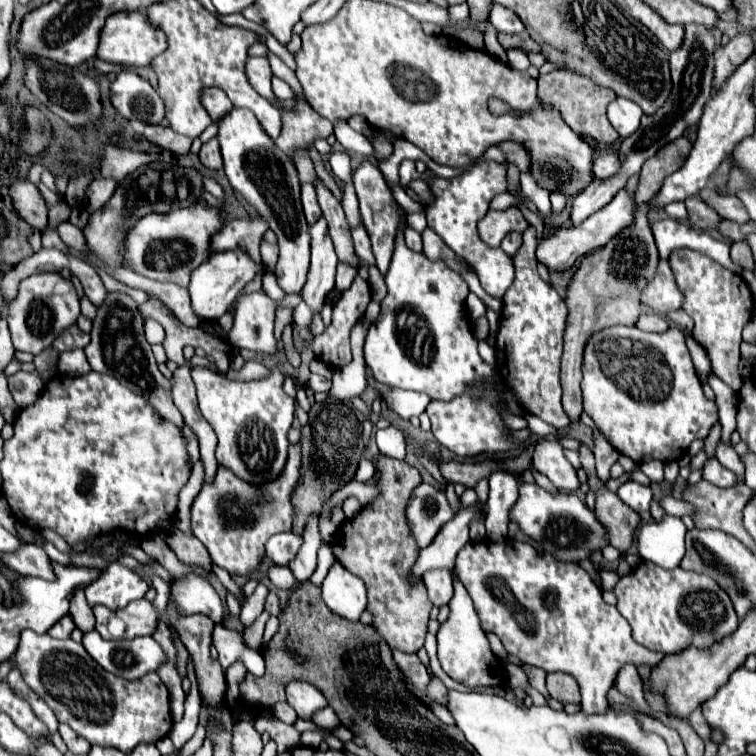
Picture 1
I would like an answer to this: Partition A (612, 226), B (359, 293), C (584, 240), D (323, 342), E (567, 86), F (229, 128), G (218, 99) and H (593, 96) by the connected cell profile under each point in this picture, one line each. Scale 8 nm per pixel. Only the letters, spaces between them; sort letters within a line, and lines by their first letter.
A C
B D
E H
F
G

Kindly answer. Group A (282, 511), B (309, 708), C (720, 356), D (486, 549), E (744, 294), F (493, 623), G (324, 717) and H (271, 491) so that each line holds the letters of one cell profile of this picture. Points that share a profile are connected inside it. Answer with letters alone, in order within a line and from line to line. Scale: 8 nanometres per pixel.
A H
B
C E
D F
G

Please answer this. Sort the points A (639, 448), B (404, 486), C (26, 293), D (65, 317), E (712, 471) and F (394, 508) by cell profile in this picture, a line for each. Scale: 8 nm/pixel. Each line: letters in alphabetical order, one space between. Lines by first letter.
A
B F
C D
E

